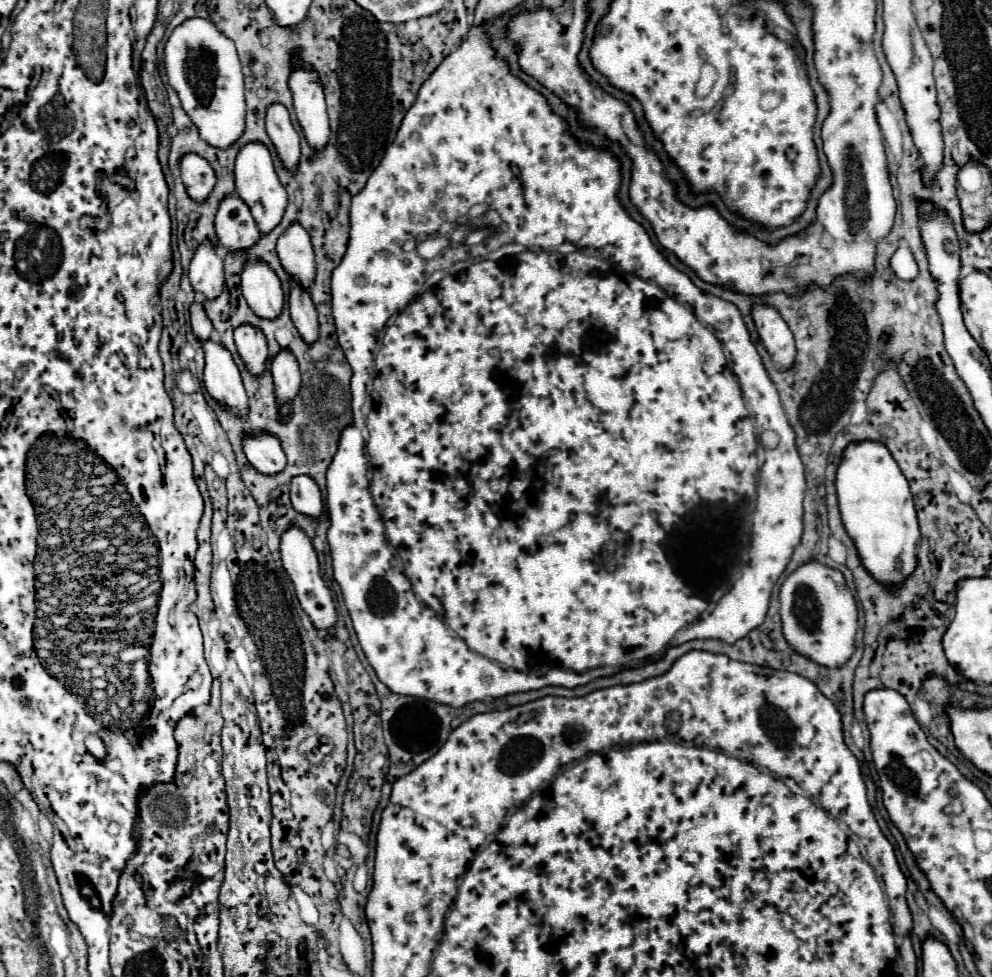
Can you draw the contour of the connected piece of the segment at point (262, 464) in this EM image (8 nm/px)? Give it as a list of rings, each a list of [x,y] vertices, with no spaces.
[[[261,434],[259,438],[247,436],[243,450],[251,466],[265,476],[275,476],[283,472],[287,464],[287,458],[279,446],[279,440],[271,434]]]

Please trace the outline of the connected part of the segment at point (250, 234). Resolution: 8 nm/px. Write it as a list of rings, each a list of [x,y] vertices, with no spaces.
[[[235,194],[227,196],[219,204],[215,230],[219,244],[227,252],[249,250],[261,236],[255,226],[255,220],[251,218],[251,212],[247,210],[247,206],[243,206],[243,200]]]

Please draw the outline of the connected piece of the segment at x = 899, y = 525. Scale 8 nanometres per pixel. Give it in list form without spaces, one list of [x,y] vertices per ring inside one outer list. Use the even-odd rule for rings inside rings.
[[[853,442],[843,454],[835,486],[843,526],[865,570],[883,586],[903,584],[917,568],[917,542],[921,532],[909,482],[889,450],[881,442]]]

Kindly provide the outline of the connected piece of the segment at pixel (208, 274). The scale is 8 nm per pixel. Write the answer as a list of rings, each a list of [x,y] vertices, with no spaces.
[[[205,242],[197,248],[191,266],[189,266],[189,282],[195,292],[203,294],[205,300],[215,300],[223,286],[223,258],[211,242]]]

